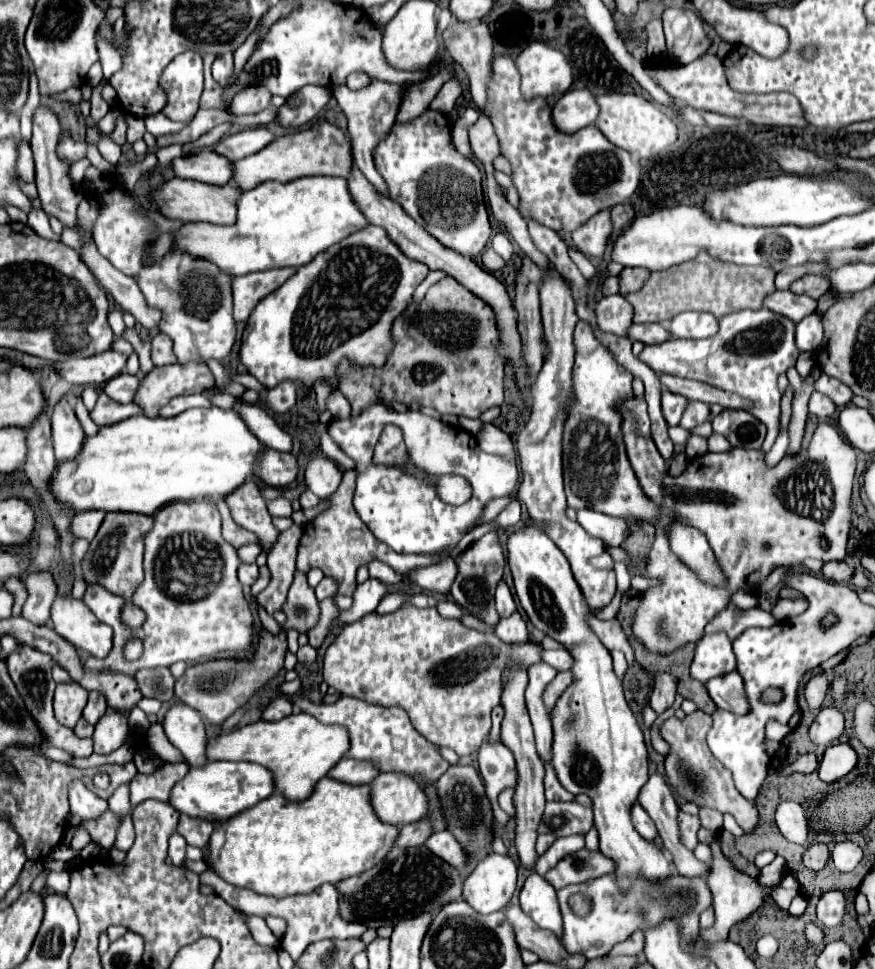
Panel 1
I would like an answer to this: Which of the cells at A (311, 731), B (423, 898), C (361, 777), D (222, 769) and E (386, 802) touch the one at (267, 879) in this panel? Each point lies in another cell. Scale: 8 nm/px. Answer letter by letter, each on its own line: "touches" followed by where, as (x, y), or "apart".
A: touches (310, 792)
B: touches (366, 870)
C: touches (346, 783)
D: touches (248, 807)
E: touches (375, 813)

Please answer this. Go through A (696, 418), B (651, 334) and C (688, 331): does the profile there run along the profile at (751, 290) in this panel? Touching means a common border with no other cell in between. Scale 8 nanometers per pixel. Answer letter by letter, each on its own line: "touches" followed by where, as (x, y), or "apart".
A: apart
B: touches (649, 323)
C: touches (696, 311)

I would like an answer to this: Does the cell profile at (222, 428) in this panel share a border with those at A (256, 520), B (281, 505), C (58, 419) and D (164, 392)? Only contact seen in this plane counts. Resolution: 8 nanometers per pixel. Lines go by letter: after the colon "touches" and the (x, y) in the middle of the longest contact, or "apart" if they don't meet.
A: touches (238, 486)
B: apart
C: touches (77, 455)
D: touches (148, 416)

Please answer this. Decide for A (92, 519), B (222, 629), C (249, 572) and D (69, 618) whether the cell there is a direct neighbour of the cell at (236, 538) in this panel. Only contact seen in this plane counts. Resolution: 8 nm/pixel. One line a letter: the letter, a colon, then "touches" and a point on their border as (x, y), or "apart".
A: apart
B: touches (221, 529)
C: apart
D: apart

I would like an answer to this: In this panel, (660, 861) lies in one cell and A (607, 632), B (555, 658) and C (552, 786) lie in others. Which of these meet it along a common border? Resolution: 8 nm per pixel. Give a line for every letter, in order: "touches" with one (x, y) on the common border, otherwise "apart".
A: touches (595, 633)
B: touches (572, 657)
C: touches (557, 777)

